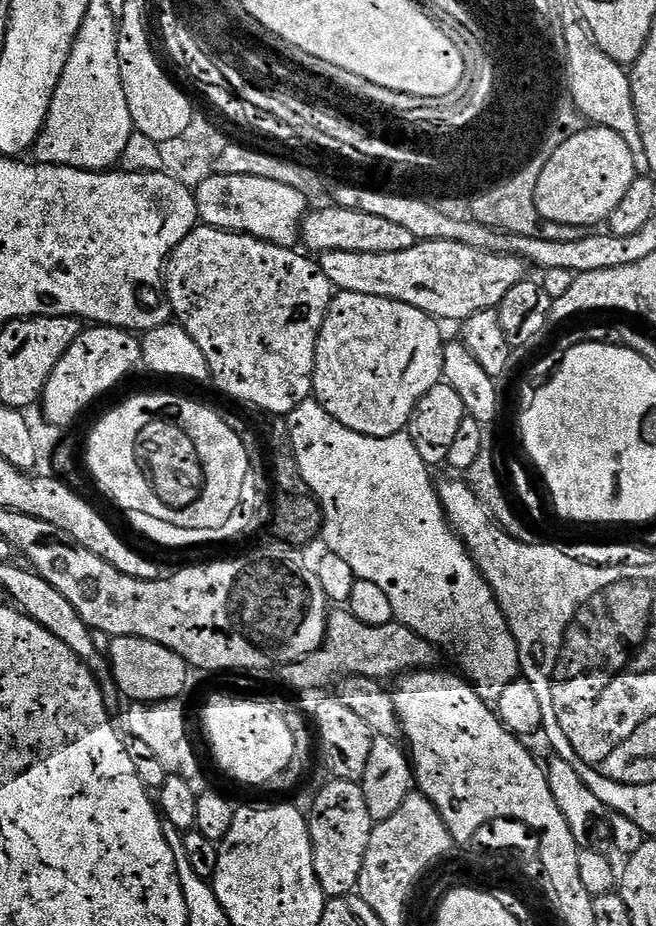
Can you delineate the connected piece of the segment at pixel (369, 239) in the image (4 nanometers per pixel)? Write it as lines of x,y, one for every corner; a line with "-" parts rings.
329,206
313,213
307,213
300,229
306,244
305,249
311,253
326,250
348,250
350,254
366,252
401,252
412,249
418,240
407,228
400,227
384,217
373,217
358,210

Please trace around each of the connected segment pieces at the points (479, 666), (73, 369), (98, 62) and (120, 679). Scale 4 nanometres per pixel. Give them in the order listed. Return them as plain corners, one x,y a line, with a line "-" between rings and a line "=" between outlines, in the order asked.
315,398
303,400
287,416
286,424
288,424
286,425
286,431
292,442
292,454
296,457
296,467
304,483
307,484
308,491
316,497
316,503
320,505
323,543
334,554
338,554
338,558
342,558
349,564
350,570
357,576
357,579
375,582
381,587
382,591
386,593
386,598
390,598
393,617
399,623
406,625
411,632
416,632
421,638
431,642
433,645
439,646
441,649
443,649
442,647
449,648
460,659
461,666
468,668
469,674
467,673
467,675
477,689
483,690
492,698
502,694
502,686
509,684
520,672
520,651
516,645
515,638
512,637
512,631
508,628
508,620
502,614
502,610
496,601
496,596
492,593
492,587
486,583
484,576
480,572
480,567
472,560
464,541
461,540
458,533
456,533
456,529
449,523
444,504
440,501
437,485
435,483
432,485
432,476
428,473
431,472
430,466
422,458
422,454
418,454
418,446
414,446
414,442
409,438
407,431
400,430
400,432
394,433
393,436
372,436
376,434
348,428
342,422
334,419
=
108,325
85,327
54,366
44,384
44,416
63,430
67,429
68,424
74,423
99,396
106,395
115,384
122,383
124,375
142,359
143,345
131,331
=
94,6
85,16
79,37
73,41
68,63
56,84
48,118
59,136
59,147
69,142
73,153
104,148
108,150
108,160
98,158
98,162
109,169
119,163
134,129
122,89
121,64
117,56
118,24
115,15
105,8
=
118,636
111,643
106,648
106,655
121,697
132,702
155,702
183,697
190,669
177,652
171,652
166,646
142,636

